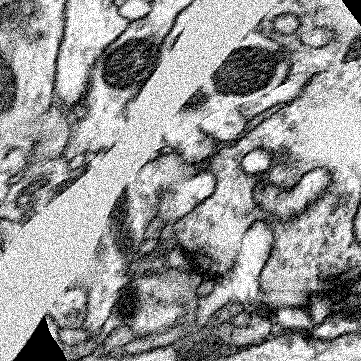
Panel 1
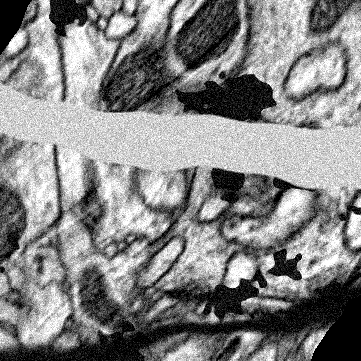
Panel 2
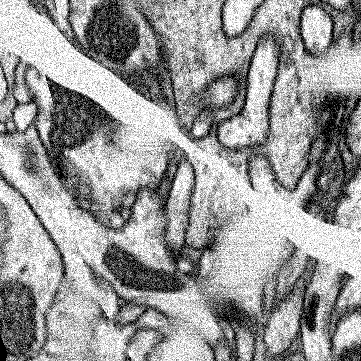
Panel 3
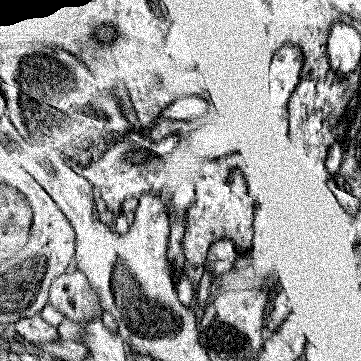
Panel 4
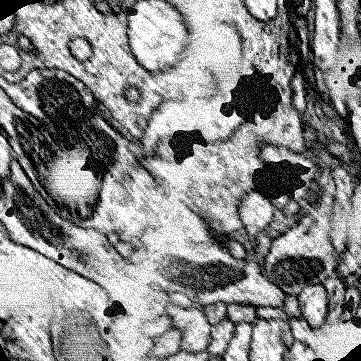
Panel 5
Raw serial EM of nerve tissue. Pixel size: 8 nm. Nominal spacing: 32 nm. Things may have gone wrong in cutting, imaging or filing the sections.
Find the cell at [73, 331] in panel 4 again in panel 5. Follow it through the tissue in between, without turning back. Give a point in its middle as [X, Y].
[155, 329]

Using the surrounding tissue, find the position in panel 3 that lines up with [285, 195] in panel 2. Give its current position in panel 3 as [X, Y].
[252, 71]

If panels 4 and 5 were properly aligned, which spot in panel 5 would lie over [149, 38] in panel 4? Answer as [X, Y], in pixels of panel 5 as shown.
[113, 40]

